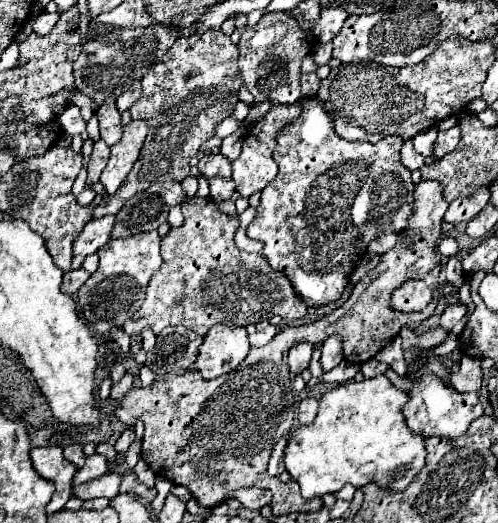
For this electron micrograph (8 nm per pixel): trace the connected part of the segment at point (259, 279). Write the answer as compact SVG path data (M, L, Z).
M198 196L188 198L182 204L182 212L186 218L184 226L172 228L170 234L166 238L162 238L164 264L152 276L152 280L146 288L142 308L130 320L126 320L126 324L122 326L124 332L130 336L140 334L144 326L150 326L158 334L166 326L180 324L188 330L194 330L198 336L204 338L214 324L236 324L236 326L256 324L258 322L258 290L274 290L272 288L274 284L290 284L290 280L286 280L286 274L274 272L274 268L270 268L270 264L266 264L266 256L248 254L248 252L242 252L236 248L234 232L236 232L238 218L232 218L232 216L220 212L208 198L198 198Z

